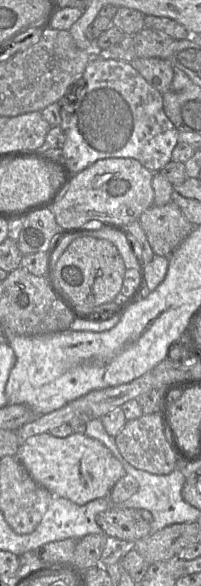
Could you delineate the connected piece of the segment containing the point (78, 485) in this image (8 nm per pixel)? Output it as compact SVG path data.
M48 432L32 436L20 445L16 458L25 467L29 475L53 496L66 498L78 505L108 497L117 481L127 474L121 462L104 444L82 433L73 433L63 438L55 437Z

